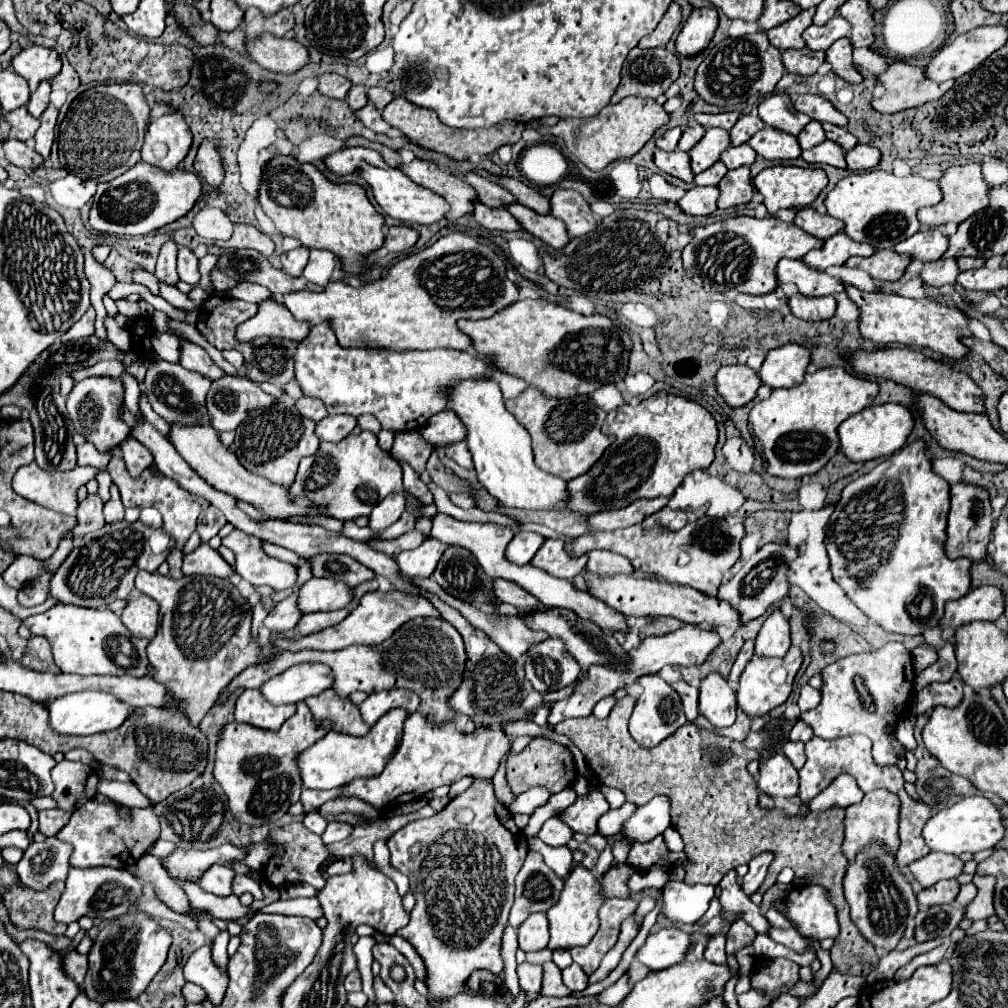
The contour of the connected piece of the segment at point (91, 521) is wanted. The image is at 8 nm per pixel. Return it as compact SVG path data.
M88 494L86 500L82 500L78 504L76 510L76 526L72 532L64 534L64 538L72 538L72 540L80 540L84 538L84 534L96 532L104 526L104 516L102 516L102 500L98 494Z

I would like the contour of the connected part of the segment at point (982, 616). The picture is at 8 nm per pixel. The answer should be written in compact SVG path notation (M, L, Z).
M980 586L964 598L946 604L940 628L958 628L974 620L996 620L1004 614L1004 592L998 586Z

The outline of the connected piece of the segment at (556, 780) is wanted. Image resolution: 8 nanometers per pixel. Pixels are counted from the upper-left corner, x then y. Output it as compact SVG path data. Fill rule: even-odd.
M534 738L520 754L510 756L506 778L516 796L526 792L532 786L546 786L552 794L556 794L556 792L562 792L564 788L572 786L576 780L576 772L574 772L574 766L570 768L570 762L572 762L572 754L566 746L560 746L546 738Z

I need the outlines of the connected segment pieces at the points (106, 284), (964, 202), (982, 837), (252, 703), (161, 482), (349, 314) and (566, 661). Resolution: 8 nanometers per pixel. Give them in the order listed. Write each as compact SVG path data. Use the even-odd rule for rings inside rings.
M84 250L84 272L86 272L86 278L90 282L90 302L96 311L95 321L95 335L102 342L107 340L107 333L104 327L104 318L107 316L104 304L102 304L102 298L110 292L110 288L116 284L116 278L114 274L104 268L102 264L98 264L92 256L90 250Z
M964 164L964 166L952 166L946 170L944 178L940 180L940 188L942 188L942 202L932 206L932 208L922 208L918 212L918 220L926 226L942 226L942 224L948 224L948 222L964 222L968 216L984 210L988 206L988 184L986 180L982 178L982 172L980 172L980 164Z
M972 796L972 798L962 798L954 806L936 812L924 826L922 836L926 844L936 850L936 848L956 848L956 850L944 850L948 854L962 854L962 852L978 852L978 850L988 850L996 848L996 844L1004 838L1006 828L1002 822L1002 816L998 808L984 796Z
M244 690L236 702L236 722L264 730L278 730L284 720L296 712L296 706L272 706L258 690Z
M116 454L110 464L106 466L112 482L118 486L120 490L120 498L122 498L122 504L124 508L130 508L130 506L138 506L138 508L146 508L146 506L154 506L162 518L164 518L164 532L172 534L176 538L176 548L170 552L168 556L168 564L170 564L170 576L172 578L182 578L182 544L188 540L188 536L196 530L196 518L198 514L208 508L210 504L204 500L204 498L198 498L194 494L190 494L188 490L180 488L178 482L172 482L170 478L164 478L164 476L156 476L152 474L152 468L144 470L144 474L140 474L138 478L132 478L124 466L124 460L120 458L120 454Z
M450 232L438 238L430 248L408 256L406 260L398 262L390 272L388 278L378 282L370 282L362 288L354 288L344 282L330 282L324 292L292 292L282 296L282 302L298 320L308 320L312 326L320 322L330 322L340 346L344 348L384 348L394 352L404 350L434 350L434 348L454 348L454 350L468 350L472 340L468 334L460 332L456 322L460 318L478 320L490 318L496 312L508 308L512 302L518 302L520 290L514 282L506 278L506 264L504 260L488 246L480 244L476 238L464 232Z
M554 638L534 644L526 654L524 668L526 678L542 694L562 690L582 674L576 660L566 652L564 642Z

